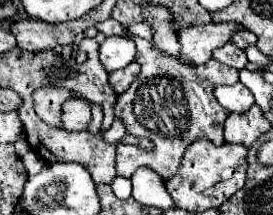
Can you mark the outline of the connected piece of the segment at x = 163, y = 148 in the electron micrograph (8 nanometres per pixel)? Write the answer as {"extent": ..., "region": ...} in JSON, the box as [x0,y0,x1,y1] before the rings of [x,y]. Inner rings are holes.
{"extent":[116,37,238,179],"region":[[[130,37],[130,39],[136,43],[136,49],[138,49],[136,61],[142,65],[142,73],[126,93],[118,95],[116,117],[120,117],[126,123],[126,133],[148,137],[154,143],[154,149],[142,151],[136,147],[118,145],[117,175],[130,179],[138,167],[152,167],[164,179],[170,179],[178,173],[182,165],[184,149],[192,145],[192,141],[198,141],[200,137],[204,137],[212,141],[214,145],[224,143],[222,125],[226,119],[226,109],[212,97],[212,85],[216,83],[234,85],[238,81],[238,71],[228,65],[220,65],[214,59],[210,59],[206,65],[200,65],[200,67],[188,67],[156,51],[152,47],[152,41],[146,41],[140,37]],[[168,85],[170,85],[170,97],[166,93]]]}

